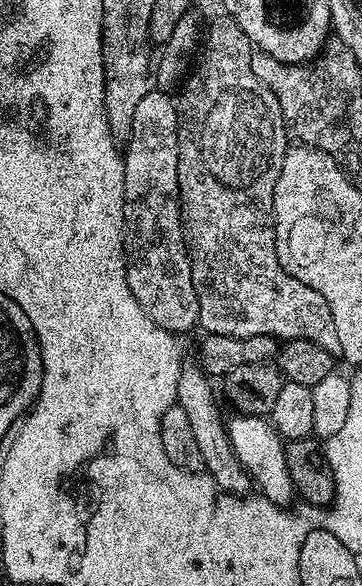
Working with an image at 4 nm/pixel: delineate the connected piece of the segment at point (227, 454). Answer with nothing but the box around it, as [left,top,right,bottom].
[174,366,253,494]

